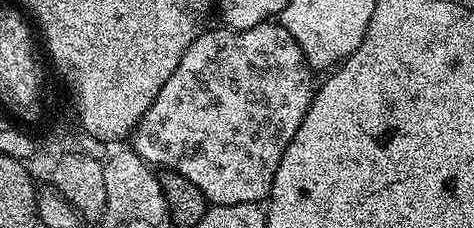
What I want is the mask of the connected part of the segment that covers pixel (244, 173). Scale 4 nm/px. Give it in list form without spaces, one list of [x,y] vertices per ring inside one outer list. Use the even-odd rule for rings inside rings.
[[[265,22],[258,26],[250,26],[250,30],[241,32],[233,32],[227,26],[219,27],[213,32],[211,30],[201,32],[198,39],[190,42],[186,54],[182,54],[182,62],[178,62],[178,70],[174,70],[174,74],[170,74],[170,78],[166,78],[166,86],[162,86],[162,90],[158,90],[158,98],[154,98],[150,110],[146,110],[146,114],[138,122],[136,131],[130,137],[130,147],[144,161],[157,169],[171,170],[182,174],[182,178],[190,178],[190,182],[194,182],[194,186],[198,186],[198,190],[202,190],[209,205],[260,204],[271,196],[274,174],[278,174],[282,154],[286,154],[286,146],[290,146],[294,134],[298,134],[298,126],[302,126],[302,118],[306,118],[306,110],[310,110],[314,95],[314,83],[312,84],[314,69],[306,62],[306,58],[302,54],[302,46],[298,46],[298,42],[294,42],[294,38],[279,22]]]

